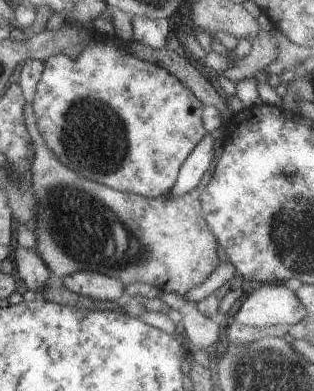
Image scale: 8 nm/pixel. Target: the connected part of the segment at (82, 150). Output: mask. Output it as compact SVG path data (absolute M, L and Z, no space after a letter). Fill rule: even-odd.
M96 39L96 41L83 44L83 49L78 57L72 59L66 54L56 54L49 57L45 62L44 71L42 72L40 81L37 83L34 101L32 103L33 110L37 119L38 127L44 136L46 145L52 149L53 153L60 161L75 171L80 173L82 177L88 177L92 181L104 183L108 187L114 187L121 192L133 193L145 198L157 198L158 196L166 196L167 193L174 187L177 178L179 177L179 169L182 163L190 155L190 152L196 147L196 144L206 134L204 124L201 120L203 106L196 96L177 78L174 77L167 69L162 69L160 66L150 62L142 61L140 58L134 57L126 52L123 47L112 43L112 39ZM104 117L110 123L116 125L104 125Z

